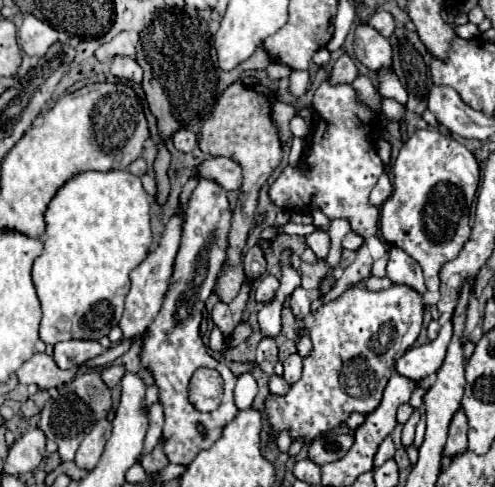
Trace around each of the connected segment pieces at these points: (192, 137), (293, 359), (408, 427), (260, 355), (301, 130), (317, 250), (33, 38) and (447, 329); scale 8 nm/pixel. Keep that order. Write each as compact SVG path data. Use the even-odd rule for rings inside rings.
M179 129L175 131L175 135L171 137L173 139L173 145L177 151L183 151L183 153L189 153L195 145L197 145L197 135L187 131L187 129Z
M291 355L287 357L287 361L283 363L285 365L285 373L283 373L283 379L287 383L295 383L301 379L301 371L303 371L303 359L299 355Z
M415 409L413 415L409 417L409 421L403 425L403 445L409 447L413 443L413 435L415 435L415 425L419 421L419 411Z
M265 337L265 339L259 343L259 347L257 347L257 365L259 365L265 373L273 375L275 363L277 363L277 343L275 343L273 337Z
M295 115L295 117L291 119L291 133L293 133L295 137L305 137L305 135L309 133L309 125L303 121L301 115Z
M321 231L309 233L309 235L305 235L305 243L319 259L327 257L327 253L329 253L329 235L327 233L321 233Z
M27 15L17 31L17 41L27 55L43 57L47 49L57 41L57 31L49 23Z
M447 321L441 331L439 331L439 337L427 345L421 345L421 347L413 347L409 349L397 363L395 363L395 371L415 383L423 381L425 377L437 373L437 369L443 365L443 359L445 359L445 351L447 351L447 345L451 341L451 321Z

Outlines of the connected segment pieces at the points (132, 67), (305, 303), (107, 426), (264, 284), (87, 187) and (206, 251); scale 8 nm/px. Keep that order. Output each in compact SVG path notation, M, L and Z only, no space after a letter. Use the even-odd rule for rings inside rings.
M121 55L111 59L111 73L119 79L129 79L135 83L141 83L141 77L143 77L139 63L131 57L121 57Z
M299 287L299 289L293 291L293 295L289 297L289 305L291 305L293 315L295 315L299 321L307 319L309 313L311 313L311 301L309 301L309 297L307 297L307 293L305 293L303 287Z
M101 419L93 427L93 431L83 439L83 443L79 445L77 455L75 455L77 467L91 471L99 463L99 459L103 455L103 447L105 447L109 435L111 435L111 423L107 419Z
M265 275L255 289L255 299L259 303L269 303L279 289L279 279L275 275Z
M85 171L57 189L45 213L45 249L33 263L33 283L43 309L39 337L47 345L67 339L99 341L119 325L129 287L129 273L147 257L151 247L149 203L151 197L141 187L141 179L129 171Z
M201 177L195 191L189 197L183 235L181 235L181 247L175 259L171 287L165 295L159 315L155 317L155 321L147 331L147 339L143 343L143 353L141 353L143 367L153 371L155 383L159 387L159 401L165 407L165 425L163 425L165 453L169 461L175 465L189 465L199 455L199 451L209 449L221 437L221 429L225 427L225 423L229 423L239 411L233 403L233 389L235 389L237 377L229 371L229 367L225 367L223 363L217 363L207 353L207 347L199 337L201 313L203 313L205 301L213 291L219 271L223 269L223 259L227 259L229 229L231 229L231 207L229 207L227 191L219 187L215 181ZM199 367L217 369L225 379L225 395L217 411L201 413L189 403L189 397L187 397L189 379ZM197 423L205 425L207 429L205 437L199 435Z

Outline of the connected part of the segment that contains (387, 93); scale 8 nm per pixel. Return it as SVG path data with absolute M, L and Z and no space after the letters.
M387 67L379 69L377 71L377 81L379 81L377 91L379 91L381 97L391 97L391 99L395 99L399 103L407 103L407 91L401 85L399 77L391 69L387 69Z

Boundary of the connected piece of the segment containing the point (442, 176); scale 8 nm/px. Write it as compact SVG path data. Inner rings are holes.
M435 127L415 131L401 147L395 163L393 163L393 193L381 207L381 233L389 245L401 247L409 257L413 257L425 275L425 285L429 291L439 291L439 271L443 263L457 259L463 243L471 239L469 227L469 211L479 187L479 163L475 155L457 143L455 139L447 137Z

